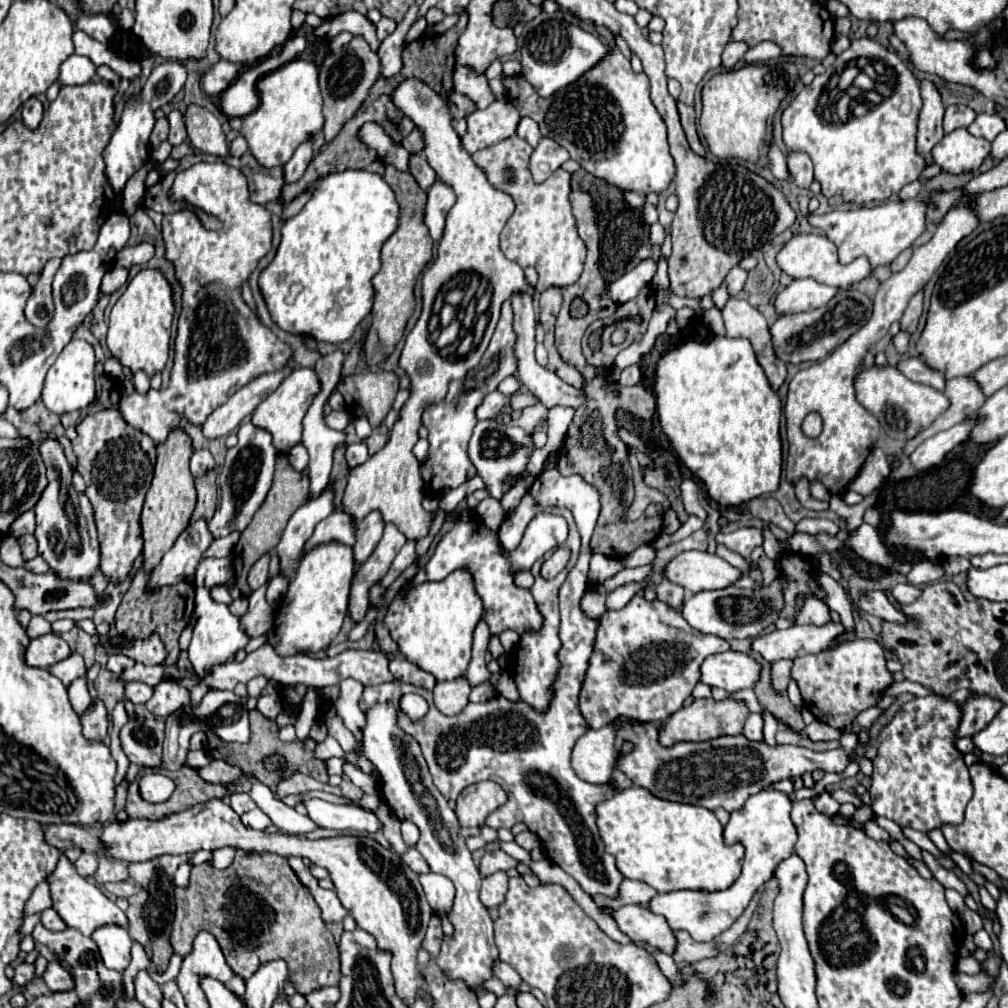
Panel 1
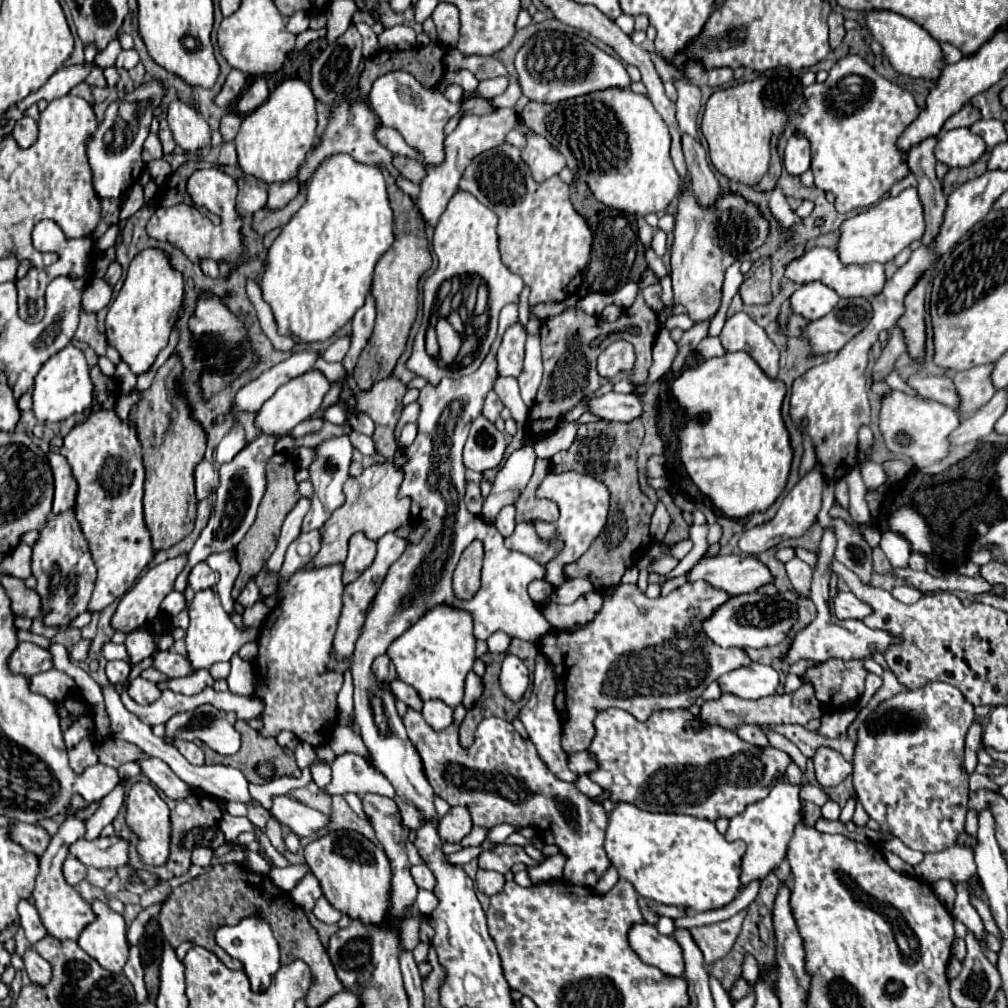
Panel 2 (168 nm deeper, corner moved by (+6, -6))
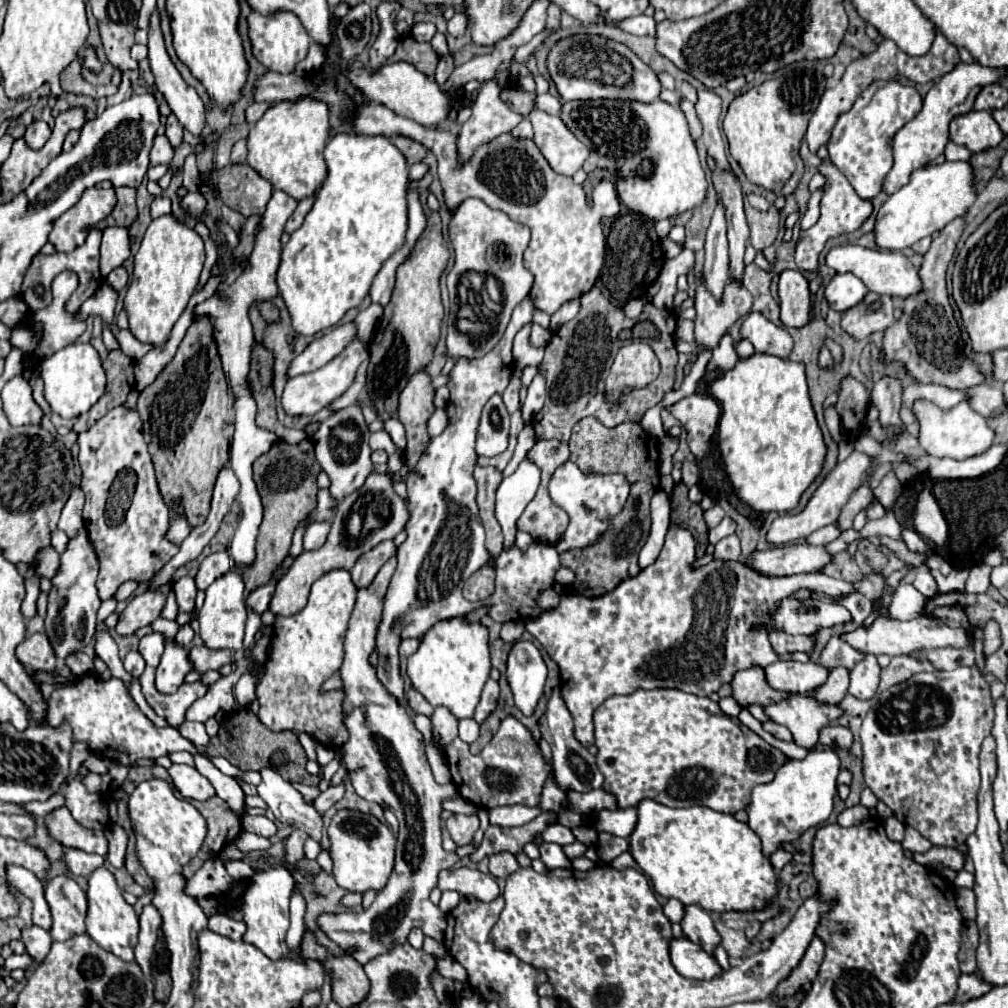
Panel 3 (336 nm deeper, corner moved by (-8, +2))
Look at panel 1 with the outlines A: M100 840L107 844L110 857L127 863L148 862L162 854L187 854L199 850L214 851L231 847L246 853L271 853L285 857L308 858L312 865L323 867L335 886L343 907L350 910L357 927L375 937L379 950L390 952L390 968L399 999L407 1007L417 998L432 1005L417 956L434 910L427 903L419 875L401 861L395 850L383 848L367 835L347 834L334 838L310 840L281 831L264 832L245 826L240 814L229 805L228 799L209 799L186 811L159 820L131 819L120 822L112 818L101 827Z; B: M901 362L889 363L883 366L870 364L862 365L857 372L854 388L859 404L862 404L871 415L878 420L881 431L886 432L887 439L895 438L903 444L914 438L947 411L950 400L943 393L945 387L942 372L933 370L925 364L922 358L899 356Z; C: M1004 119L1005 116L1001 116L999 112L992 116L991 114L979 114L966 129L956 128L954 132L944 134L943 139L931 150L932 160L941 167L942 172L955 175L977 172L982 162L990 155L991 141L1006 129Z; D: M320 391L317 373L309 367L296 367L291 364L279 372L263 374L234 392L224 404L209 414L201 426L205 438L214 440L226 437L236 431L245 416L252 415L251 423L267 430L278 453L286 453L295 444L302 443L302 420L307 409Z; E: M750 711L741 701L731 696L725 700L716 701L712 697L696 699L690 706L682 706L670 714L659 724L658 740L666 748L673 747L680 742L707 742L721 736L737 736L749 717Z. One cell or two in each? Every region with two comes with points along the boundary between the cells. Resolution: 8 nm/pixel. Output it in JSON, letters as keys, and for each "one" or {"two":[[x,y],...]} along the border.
{"A":"one","B":{"two":[[895,364],[912,381],[926,383],[942,391]]},"C":{"two":[[965,129],[972,135],[984,137],[990,141]]},"D":{"two":[[293,366],[277,387],[256,407],[252,414]]},"E":"one"}

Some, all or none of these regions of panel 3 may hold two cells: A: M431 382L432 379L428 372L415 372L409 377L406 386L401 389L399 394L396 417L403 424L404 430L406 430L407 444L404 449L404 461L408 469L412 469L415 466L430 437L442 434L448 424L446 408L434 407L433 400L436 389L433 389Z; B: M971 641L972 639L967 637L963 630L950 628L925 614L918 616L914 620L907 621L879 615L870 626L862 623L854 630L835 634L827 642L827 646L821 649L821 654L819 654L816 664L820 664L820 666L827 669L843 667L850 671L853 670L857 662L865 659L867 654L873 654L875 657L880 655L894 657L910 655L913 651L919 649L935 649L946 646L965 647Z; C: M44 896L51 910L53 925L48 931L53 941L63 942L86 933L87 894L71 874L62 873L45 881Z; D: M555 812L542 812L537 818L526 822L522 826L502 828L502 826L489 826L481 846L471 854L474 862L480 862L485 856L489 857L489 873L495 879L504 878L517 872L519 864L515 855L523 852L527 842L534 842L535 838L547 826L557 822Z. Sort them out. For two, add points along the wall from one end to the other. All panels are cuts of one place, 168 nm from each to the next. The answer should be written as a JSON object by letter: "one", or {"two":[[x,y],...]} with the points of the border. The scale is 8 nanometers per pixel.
{"A":{"two":[[436,409],[426,422],[426,431],[430,436]]},"B":{"two":[[840,634],[839,636],[848,645],[865,654]]},"C":"one","D":{"two":[[514,855],[509,851],[499,851],[488,856]]}}

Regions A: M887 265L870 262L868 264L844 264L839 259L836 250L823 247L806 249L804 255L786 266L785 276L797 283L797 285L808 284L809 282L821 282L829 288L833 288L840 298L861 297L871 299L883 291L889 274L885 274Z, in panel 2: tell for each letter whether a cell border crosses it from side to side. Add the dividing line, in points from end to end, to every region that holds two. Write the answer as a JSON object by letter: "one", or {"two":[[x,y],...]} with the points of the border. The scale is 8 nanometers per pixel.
{"A":"one"}

